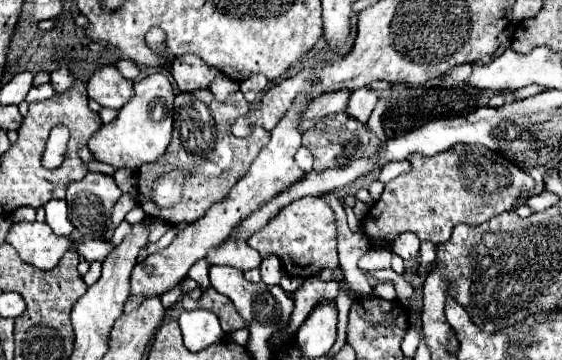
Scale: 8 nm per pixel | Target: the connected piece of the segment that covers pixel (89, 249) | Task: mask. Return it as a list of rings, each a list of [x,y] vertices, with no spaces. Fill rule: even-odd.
[[[85,239],[85,241],[81,241],[81,249],[77,249],[77,253],[83,255],[85,261],[93,263],[93,261],[105,261],[113,249],[115,249],[115,245],[109,243],[109,241],[99,241],[99,239],[89,241],[89,239]]]

